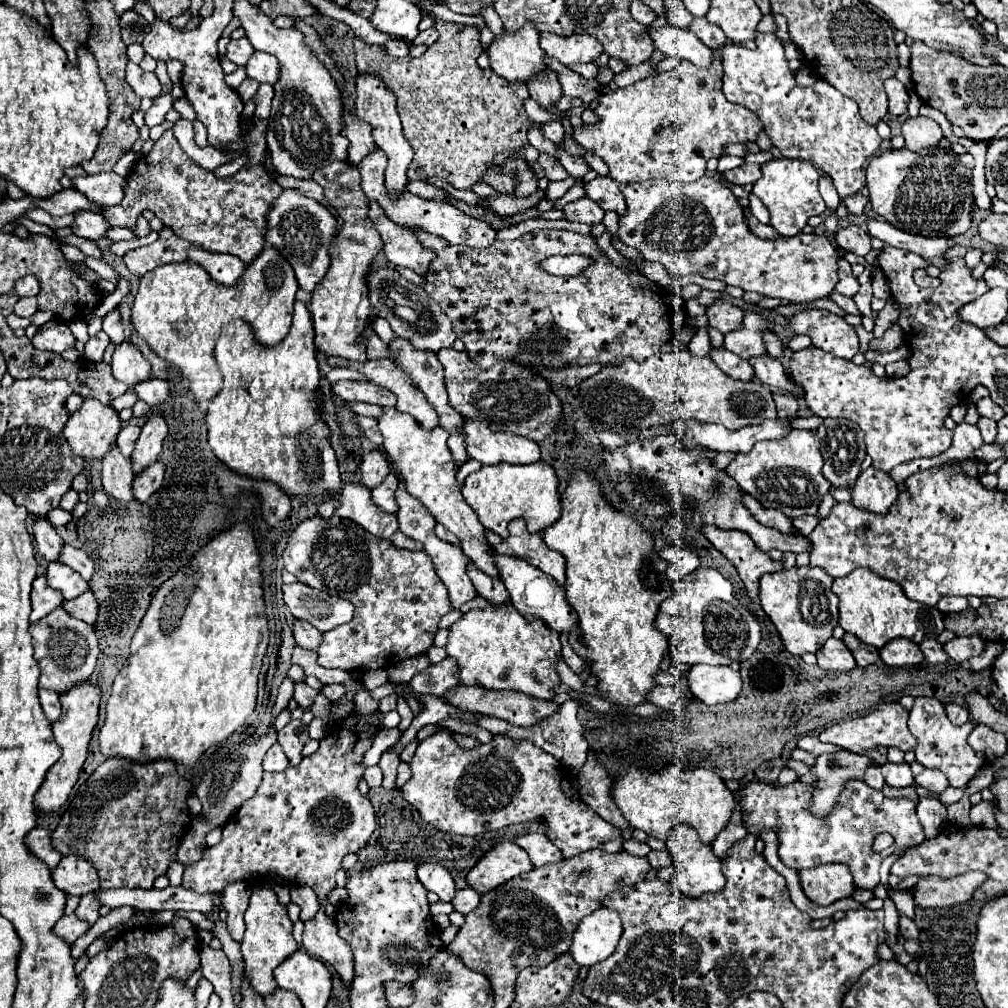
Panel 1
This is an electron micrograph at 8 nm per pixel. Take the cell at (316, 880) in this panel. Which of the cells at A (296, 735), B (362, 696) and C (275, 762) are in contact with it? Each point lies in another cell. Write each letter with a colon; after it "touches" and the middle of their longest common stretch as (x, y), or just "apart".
A: touches (296, 765)
B: touches (362, 712)
C: touches (276, 771)

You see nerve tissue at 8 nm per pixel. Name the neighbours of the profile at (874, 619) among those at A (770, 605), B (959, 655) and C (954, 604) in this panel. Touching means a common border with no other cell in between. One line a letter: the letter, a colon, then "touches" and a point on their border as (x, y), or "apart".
A: touches (838, 605)
B: touches (946, 653)
C: touches (939, 610)

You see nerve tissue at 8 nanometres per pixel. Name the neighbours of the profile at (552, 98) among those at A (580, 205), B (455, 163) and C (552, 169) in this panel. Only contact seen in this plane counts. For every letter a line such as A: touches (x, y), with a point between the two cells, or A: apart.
A: apart
B: touches (527, 90)
C: apart

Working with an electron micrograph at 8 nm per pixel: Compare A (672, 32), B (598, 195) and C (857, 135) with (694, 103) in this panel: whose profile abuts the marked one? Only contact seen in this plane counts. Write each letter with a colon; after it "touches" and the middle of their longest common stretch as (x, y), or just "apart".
A: touches (697, 65)
B: touches (615, 179)
C: touches (734, 102)

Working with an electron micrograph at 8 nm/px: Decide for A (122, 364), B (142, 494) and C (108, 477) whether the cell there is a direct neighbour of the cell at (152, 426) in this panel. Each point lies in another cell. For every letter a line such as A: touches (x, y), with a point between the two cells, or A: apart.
A: apart
B: touches (145, 467)
C: touches (131, 464)

